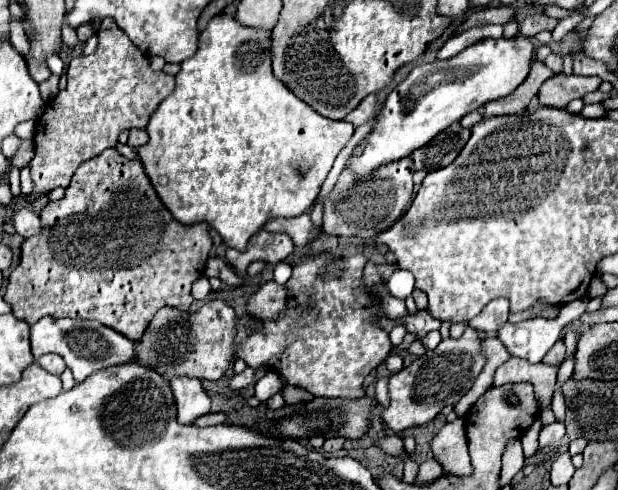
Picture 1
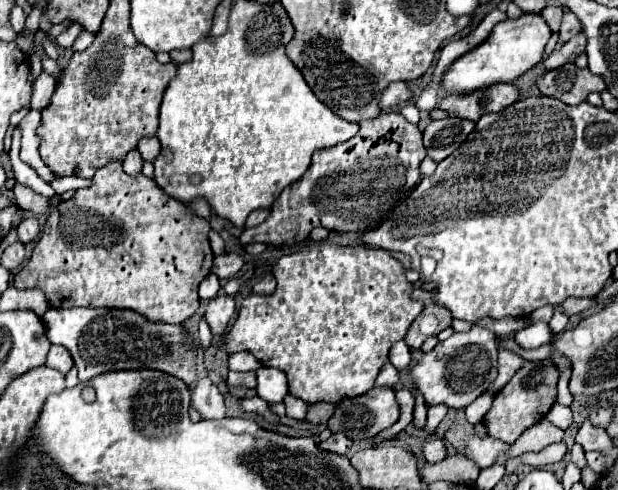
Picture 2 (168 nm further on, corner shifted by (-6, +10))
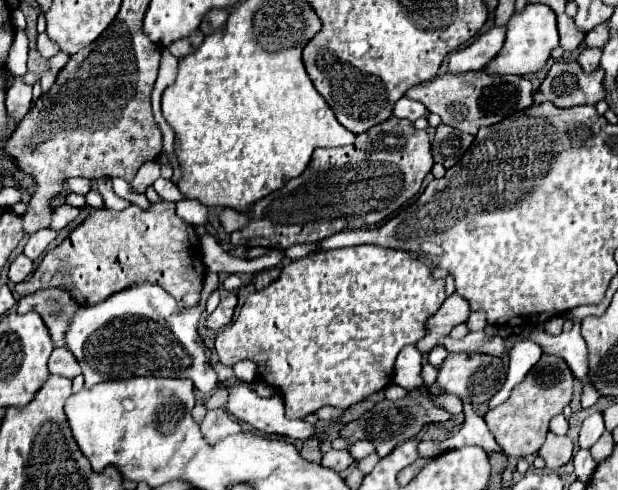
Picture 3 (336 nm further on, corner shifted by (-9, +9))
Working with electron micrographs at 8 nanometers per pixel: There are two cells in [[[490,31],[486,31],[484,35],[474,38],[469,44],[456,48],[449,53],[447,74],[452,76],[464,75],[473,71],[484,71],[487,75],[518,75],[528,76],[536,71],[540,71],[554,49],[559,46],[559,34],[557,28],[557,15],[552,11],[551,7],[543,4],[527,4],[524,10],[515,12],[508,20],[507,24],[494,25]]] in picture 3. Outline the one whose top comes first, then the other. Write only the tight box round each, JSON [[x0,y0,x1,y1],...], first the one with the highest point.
[[481,4,558,76],[447,24,507,76]]

